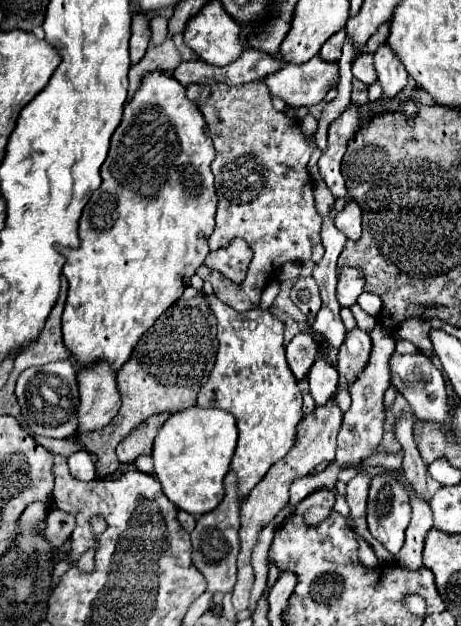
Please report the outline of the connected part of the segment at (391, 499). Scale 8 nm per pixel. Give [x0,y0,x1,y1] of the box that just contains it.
[368,475,410,555]

